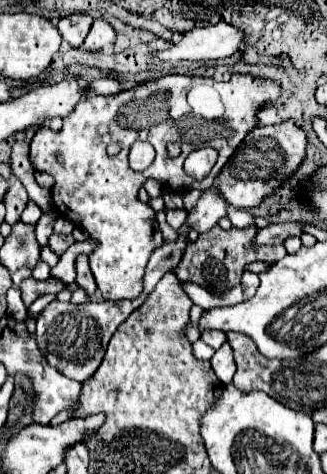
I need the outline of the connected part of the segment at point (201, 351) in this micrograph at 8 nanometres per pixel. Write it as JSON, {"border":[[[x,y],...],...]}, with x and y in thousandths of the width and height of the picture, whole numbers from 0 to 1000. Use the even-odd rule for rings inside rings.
{"border":[[[612,715],[587,724],[587,736],[593,751],[612,759],[642,759],[657,745],[657,738],[648,732],[627,726]]]}

